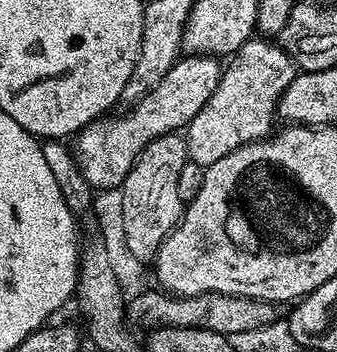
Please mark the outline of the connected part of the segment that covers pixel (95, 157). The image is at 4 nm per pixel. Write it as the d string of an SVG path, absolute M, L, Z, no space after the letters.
M212 55L183 56L170 67L170 71L166 71L166 75L162 79L162 83L158 83L158 87L151 89L143 99L135 102L129 108L132 109L129 113L124 113L121 117L109 116L107 119L91 121L88 126L75 134L74 154L81 172L84 173L86 183L96 191L99 189L119 190L124 184L126 175L134 167L134 163L140 158L149 143L162 135L187 127L194 119L194 115L198 115L198 111L202 111L202 107L206 107L206 99L210 99L210 95L214 95L214 91L218 87L222 65L216 61L219 60Z

